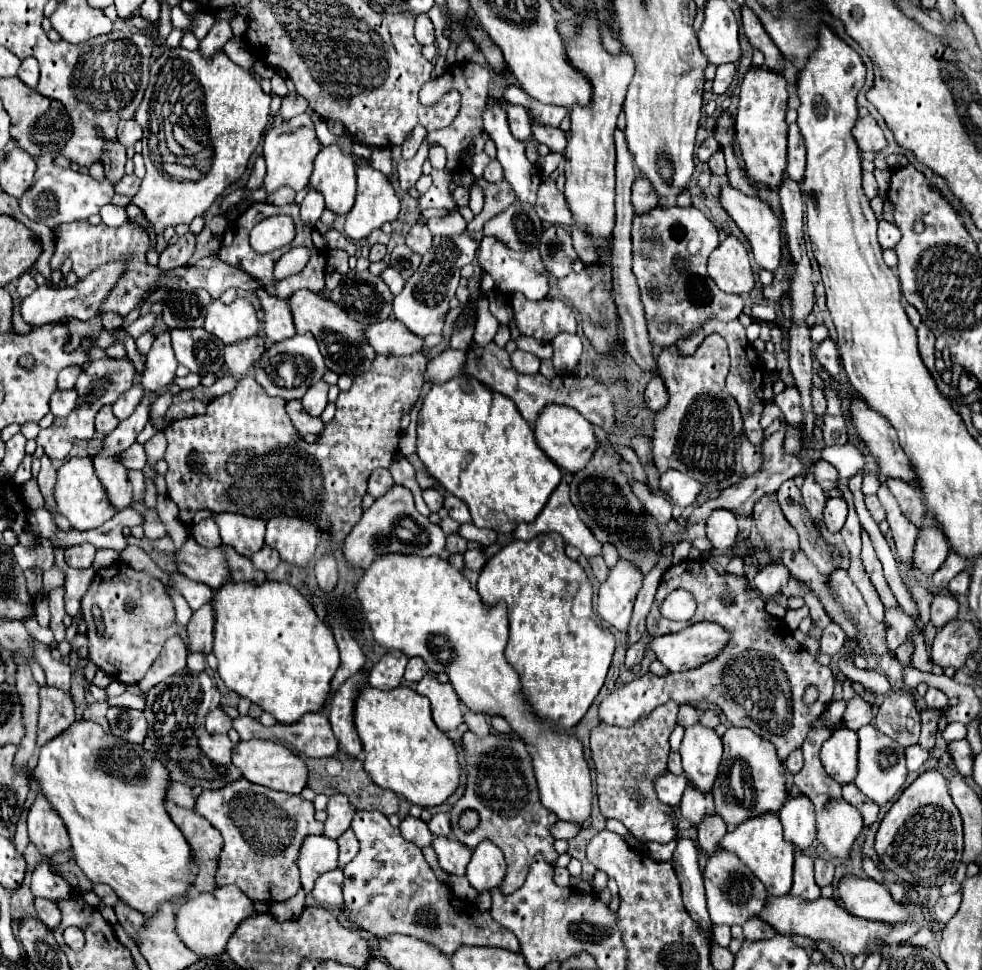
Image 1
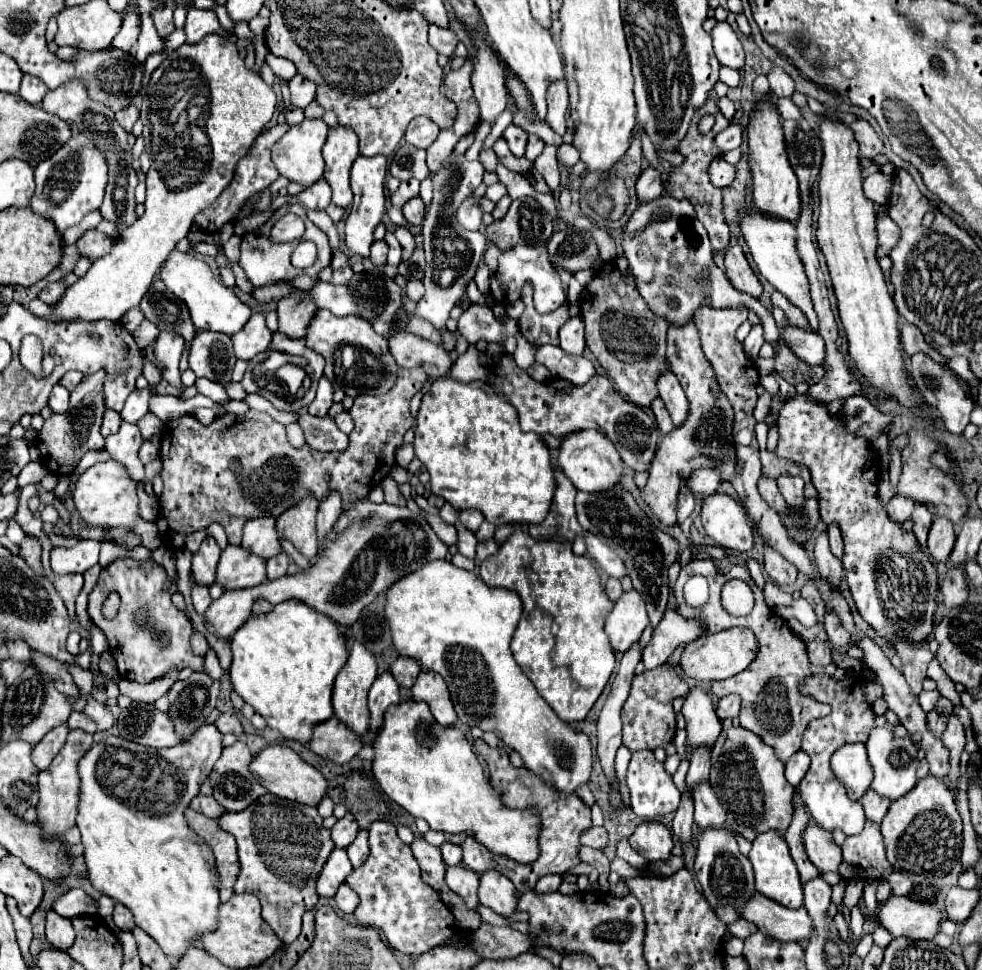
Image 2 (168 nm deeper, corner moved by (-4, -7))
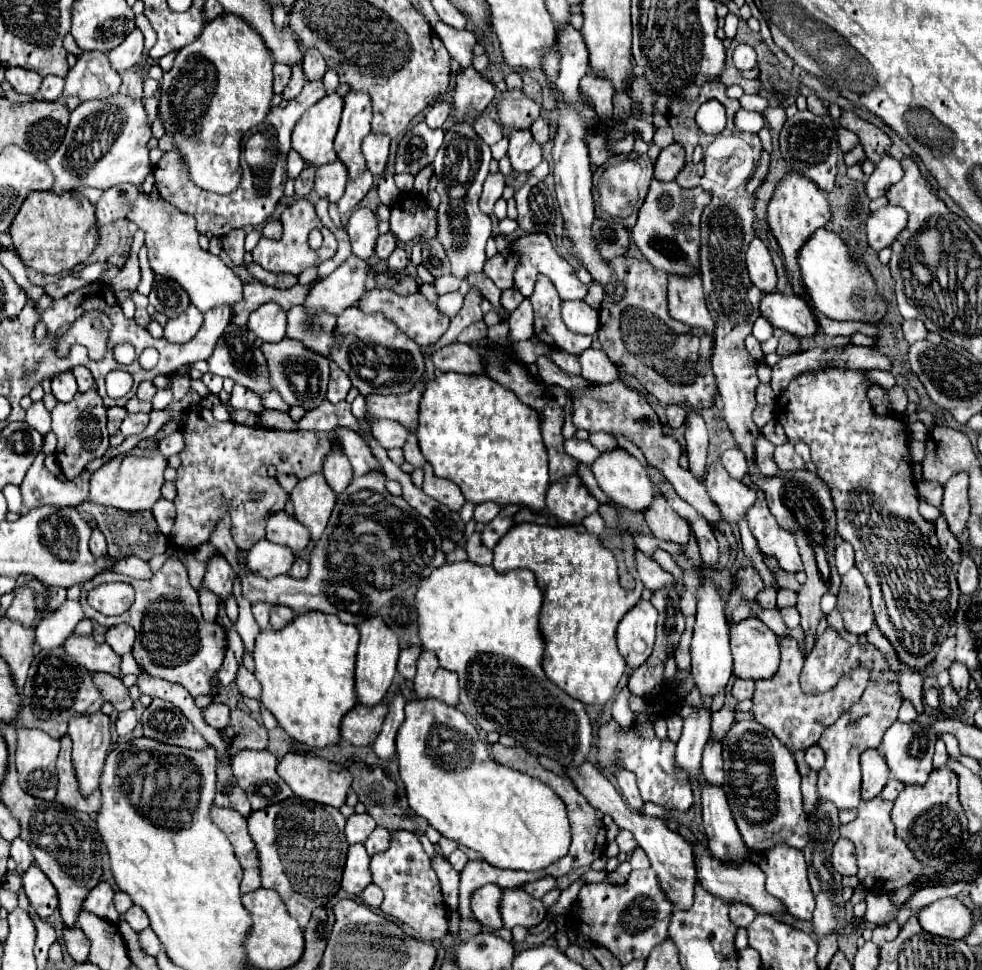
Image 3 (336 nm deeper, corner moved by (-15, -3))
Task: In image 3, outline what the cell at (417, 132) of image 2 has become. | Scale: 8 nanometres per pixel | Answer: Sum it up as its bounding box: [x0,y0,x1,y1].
[426,101,450,129]

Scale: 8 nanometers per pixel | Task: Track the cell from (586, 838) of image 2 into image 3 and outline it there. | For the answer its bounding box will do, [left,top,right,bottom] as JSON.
[616,831,638,853]

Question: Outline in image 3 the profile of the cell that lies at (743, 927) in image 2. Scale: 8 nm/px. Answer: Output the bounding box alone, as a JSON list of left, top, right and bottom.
[730,903,756,927]

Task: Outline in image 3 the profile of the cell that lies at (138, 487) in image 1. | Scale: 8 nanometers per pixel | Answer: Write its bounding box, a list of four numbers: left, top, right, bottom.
[152,497,176,537]

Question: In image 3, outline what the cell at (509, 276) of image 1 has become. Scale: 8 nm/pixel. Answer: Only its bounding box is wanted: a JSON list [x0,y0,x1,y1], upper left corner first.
[512,233,588,301]

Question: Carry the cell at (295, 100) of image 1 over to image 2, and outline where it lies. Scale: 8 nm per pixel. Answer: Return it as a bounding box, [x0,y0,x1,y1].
[289,73,315,109]

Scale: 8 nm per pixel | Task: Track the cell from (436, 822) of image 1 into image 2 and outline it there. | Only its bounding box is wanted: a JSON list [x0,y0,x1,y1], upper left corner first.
[441,843,461,867]

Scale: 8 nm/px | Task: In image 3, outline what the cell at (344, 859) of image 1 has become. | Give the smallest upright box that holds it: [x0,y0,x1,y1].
[364,827,390,855]

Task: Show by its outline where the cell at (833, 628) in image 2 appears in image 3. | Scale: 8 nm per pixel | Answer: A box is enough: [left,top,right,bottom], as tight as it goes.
[838,567,874,635]

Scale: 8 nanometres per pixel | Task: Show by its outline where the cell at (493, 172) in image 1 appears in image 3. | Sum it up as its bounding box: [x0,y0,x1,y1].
[474,115,504,145]

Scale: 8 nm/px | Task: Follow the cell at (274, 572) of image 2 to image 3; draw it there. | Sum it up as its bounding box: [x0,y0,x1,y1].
[288,557,308,579]

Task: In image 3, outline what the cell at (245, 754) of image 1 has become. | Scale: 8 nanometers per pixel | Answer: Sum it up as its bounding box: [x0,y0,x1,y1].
[276,753,352,807]

